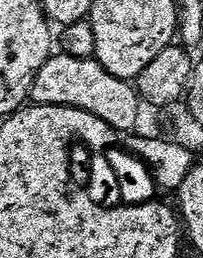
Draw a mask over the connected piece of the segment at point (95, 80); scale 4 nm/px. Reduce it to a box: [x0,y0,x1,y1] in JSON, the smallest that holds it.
[30,54,141,134]

